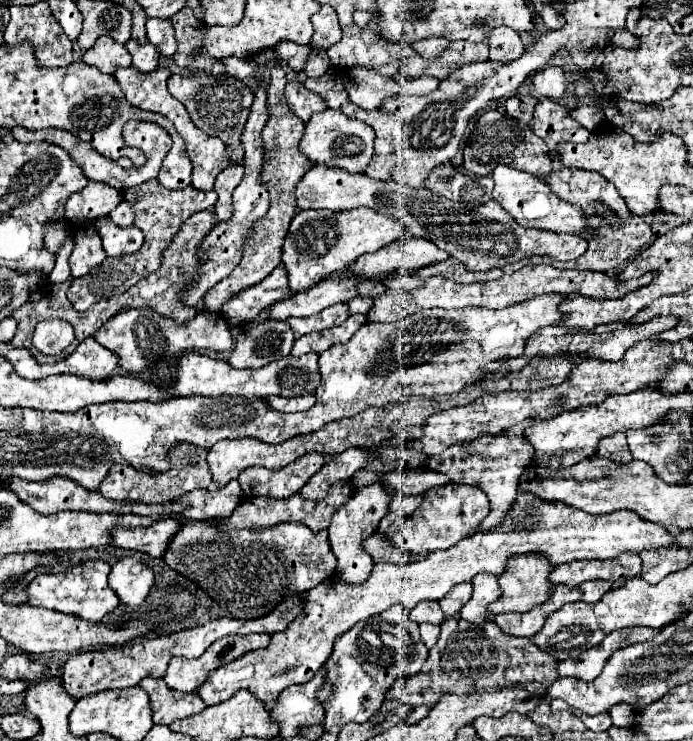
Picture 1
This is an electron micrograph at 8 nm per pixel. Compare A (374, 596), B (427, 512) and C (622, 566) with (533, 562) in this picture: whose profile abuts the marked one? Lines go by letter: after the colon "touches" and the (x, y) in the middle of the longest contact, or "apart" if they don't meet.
A: touches (527, 554)
B: apart
C: touches (548, 576)

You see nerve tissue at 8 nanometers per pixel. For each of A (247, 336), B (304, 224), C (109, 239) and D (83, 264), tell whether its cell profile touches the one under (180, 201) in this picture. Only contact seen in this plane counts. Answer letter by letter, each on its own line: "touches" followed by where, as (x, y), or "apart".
A: apart
B: apart
C: touches (134, 251)
D: touches (90, 271)

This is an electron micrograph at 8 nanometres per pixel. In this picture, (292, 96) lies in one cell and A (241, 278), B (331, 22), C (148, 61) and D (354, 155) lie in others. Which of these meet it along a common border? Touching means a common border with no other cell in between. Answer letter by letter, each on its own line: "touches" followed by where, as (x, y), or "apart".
A: touches (290, 107)
B: apart
C: apart
D: touches (314, 113)

